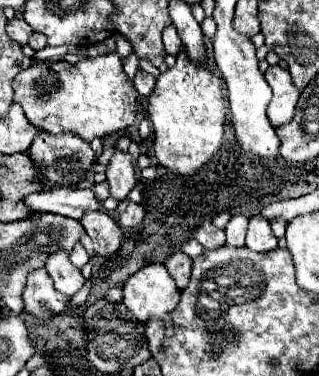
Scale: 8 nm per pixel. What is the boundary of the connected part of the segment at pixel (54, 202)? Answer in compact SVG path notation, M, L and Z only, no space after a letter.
M51 188L51 190L29 194L25 198L25 204L37 212L59 214L59 216L73 218L73 220L79 220L85 210L101 208L101 202L97 202L97 196L93 194L91 188L85 188L85 190Z

